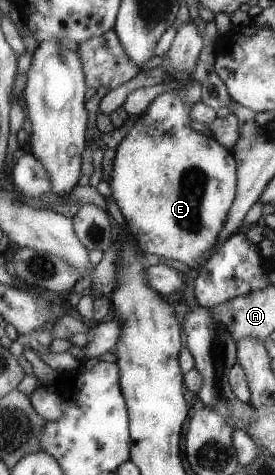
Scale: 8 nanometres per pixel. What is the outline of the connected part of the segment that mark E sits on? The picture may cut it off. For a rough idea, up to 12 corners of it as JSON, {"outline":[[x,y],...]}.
{"outline":[[179,90],[115,149],[112,198],[143,252],[193,267],[239,165]]}

